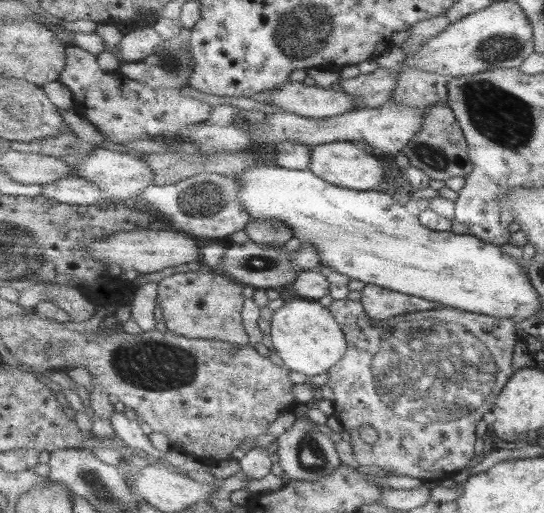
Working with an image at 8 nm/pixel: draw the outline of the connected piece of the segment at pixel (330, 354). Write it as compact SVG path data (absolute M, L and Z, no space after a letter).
M303 298L286 303L274 313L271 335L274 348L284 365L291 371L299 371L311 377L328 374L347 356L350 348L341 324L329 307Z

